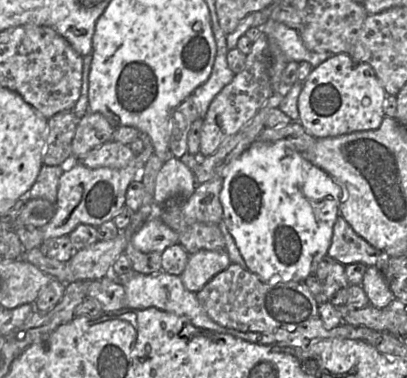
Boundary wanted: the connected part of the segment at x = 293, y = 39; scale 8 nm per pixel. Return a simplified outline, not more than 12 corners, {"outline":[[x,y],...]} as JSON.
{"outline":[[270,18],[260,28],[288,61],[315,68],[334,55],[307,49],[296,29]]}

